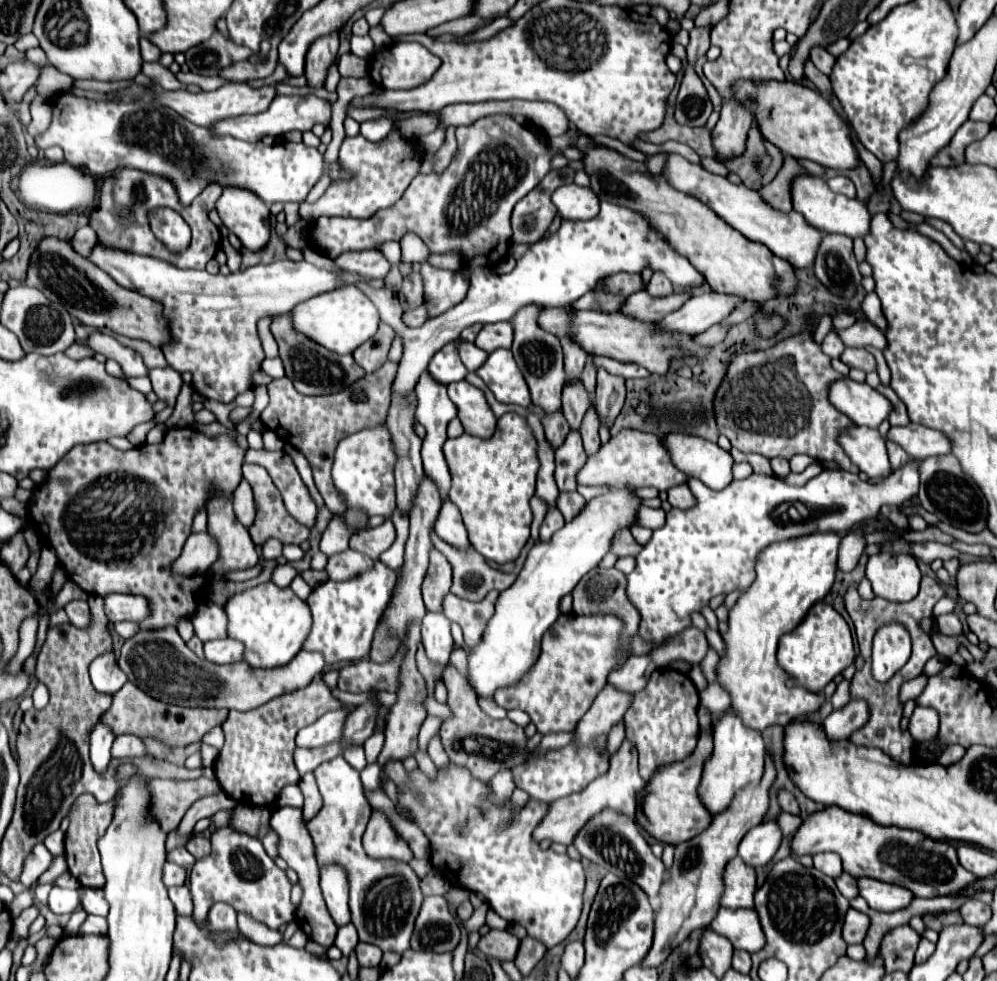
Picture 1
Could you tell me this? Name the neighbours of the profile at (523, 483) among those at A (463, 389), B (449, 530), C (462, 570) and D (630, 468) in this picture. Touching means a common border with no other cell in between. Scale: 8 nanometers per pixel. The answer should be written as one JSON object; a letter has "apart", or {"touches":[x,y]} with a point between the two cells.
{"A":{"touches":[483,437]},"B":{"touches":[462,520]},"C":{"touches":[482,555]},"D":"apart"}

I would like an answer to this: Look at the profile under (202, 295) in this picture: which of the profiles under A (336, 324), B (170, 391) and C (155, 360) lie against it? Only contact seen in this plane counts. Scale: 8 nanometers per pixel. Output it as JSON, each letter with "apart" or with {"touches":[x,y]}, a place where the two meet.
{"A":{"touches":[320,293]},"B":{"touches":[174,369]},"C":{"touches":[164,356]}}

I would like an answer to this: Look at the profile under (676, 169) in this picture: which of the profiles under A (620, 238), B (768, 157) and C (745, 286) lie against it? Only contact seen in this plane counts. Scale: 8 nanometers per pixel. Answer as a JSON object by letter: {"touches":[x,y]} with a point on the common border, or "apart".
{"A":"apart","B":{"touches":[748,187]},"C":{"touches":[727,222]}}

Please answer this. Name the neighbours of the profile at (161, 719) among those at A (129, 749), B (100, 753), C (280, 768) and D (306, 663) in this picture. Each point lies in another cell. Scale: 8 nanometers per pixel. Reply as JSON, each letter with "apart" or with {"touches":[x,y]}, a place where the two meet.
{"A":{"touches":[131,734]},"B":{"touches":[109,727]},"C":{"touches":[226,718]},"D":{"touches":[171,703]}}

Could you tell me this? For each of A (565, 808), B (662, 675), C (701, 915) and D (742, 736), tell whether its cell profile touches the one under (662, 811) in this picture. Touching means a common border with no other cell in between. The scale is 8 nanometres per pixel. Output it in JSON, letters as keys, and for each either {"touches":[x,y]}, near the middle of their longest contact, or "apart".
{"A":{"touches":[638,798]},"B":{"touches":[688,754]},"C":{"touches":[698,834]},"D":{"touches":[702,775]}}

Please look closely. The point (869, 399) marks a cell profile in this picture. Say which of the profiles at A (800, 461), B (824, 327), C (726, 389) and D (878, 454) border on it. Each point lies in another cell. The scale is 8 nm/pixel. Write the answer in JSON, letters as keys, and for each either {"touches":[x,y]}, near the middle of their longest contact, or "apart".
{"A":"apart","B":"apart","C":{"touches":[833,405]},"D":{"touches":[865,426]}}

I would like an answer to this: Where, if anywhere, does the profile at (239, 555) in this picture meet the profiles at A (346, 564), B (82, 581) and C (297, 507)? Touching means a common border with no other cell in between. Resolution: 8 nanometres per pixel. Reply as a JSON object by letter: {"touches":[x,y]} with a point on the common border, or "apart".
{"A":"apart","B":{"touches":[212,497]},"C":"apart"}

